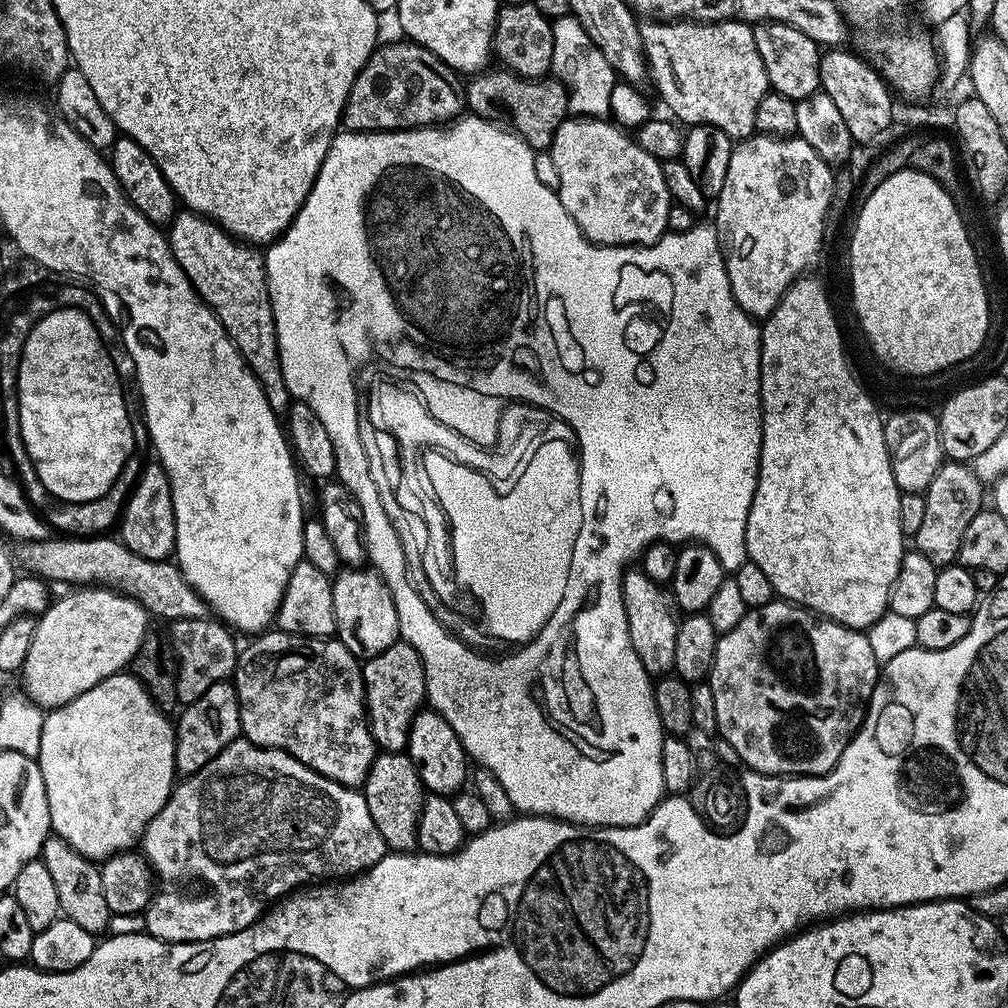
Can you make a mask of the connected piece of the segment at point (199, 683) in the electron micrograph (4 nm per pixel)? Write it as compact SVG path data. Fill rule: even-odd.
M214 618L174 620L170 628L170 643L176 658L176 699L181 705L187 706L198 702L198 698L202 698L210 686L227 681L235 673L237 637Z

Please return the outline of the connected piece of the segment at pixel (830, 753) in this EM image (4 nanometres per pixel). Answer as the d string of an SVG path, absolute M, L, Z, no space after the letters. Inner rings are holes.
M773 598L766 606L749 608L742 622L738 622L734 630L723 633L716 641L714 660L706 681L714 694L714 711L718 714L716 732L734 746L745 769L761 772L764 776L824 776L836 766L838 758L842 758L842 750L846 750L849 740L860 729L881 671L882 666L874 658L874 649L861 629L847 628L824 616L809 612L807 608L802 608L798 604L789 604L786 600Z

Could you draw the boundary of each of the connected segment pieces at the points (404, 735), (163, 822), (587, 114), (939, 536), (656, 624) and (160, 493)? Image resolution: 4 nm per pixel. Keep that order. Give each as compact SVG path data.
M398 642L382 654L363 661L364 706L368 728L376 739L377 749L385 752L404 752L408 746L408 731L412 719L425 707L426 678L422 658L414 646Z
M237 738L221 750L200 772L185 775L172 789L172 797L154 814L152 821L146 826L142 841L142 855L148 861L153 873L164 880L201 880L208 887L208 892L201 896L191 896L188 892L160 892L157 891L143 913L144 927L148 935L164 941L165 944L193 944L203 940L213 940L226 934L234 934L264 915L266 909L273 902L279 901L289 892L301 886L311 885L313 882L324 882L329 878L351 878L360 875L368 868L378 863L386 854L382 834L378 834L378 826L374 826L374 818L370 818L370 806L366 806L363 791L347 788L345 784L334 782L298 762L289 752L282 748L263 748L243 738Z
M569 14L553 21L554 57L551 59L553 77L560 80L568 92L568 109L571 115L580 118L603 119L610 113L610 97L618 77L594 45L575 16Z
M946 462L940 467L938 474L934 474L934 482L930 482L923 497L926 502L926 515L922 518L922 526L918 526L918 534L914 538L915 551L926 554L926 558L930 558L934 565L951 564L959 557L962 534L966 534L966 526L970 526L974 514L978 514L985 507L985 481L980 480L976 471L967 463Z
M632 571L624 574L624 609L630 630L630 646L634 646L634 654L638 654L638 662L642 662L648 675L659 678L674 669L674 638L678 638L680 625L674 611L676 599L665 585L651 581L644 571Z
M159 462L139 470L118 521L119 539L134 554L147 560L166 560L176 551L176 519L170 490L170 478Z

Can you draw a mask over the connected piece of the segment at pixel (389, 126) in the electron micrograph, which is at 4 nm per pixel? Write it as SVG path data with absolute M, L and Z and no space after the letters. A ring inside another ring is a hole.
M381 43L350 86L342 124L350 132L391 132L405 128L443 126L466 108L461 77L421 44Z

